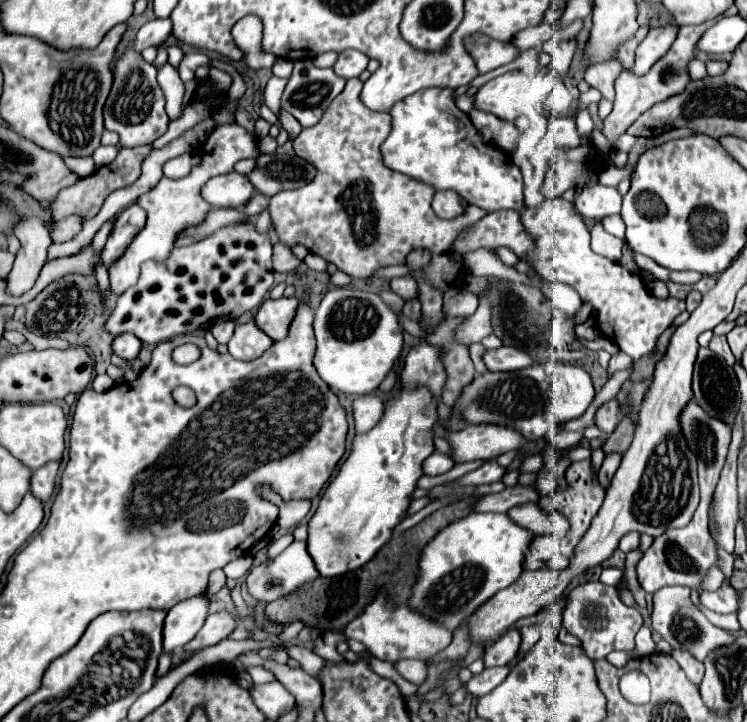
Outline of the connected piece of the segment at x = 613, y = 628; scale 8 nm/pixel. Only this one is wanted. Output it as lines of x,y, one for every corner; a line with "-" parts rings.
585,582
569,592
569,602
563,610
563,626
569,634
579,638
585,654
597,660
613,650
631,652
635,648
635,634
643,626
643,618
635,608
629,608
619,600
617,588
601,582

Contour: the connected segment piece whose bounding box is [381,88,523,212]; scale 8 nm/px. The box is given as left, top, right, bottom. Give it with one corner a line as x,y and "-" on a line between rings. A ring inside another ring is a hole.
423,88
407,96
405,100
397,102
389,114
393,116
393,130
383,142
381,152
383,152
383,162
391,170
423,180
431,184
435,190
455,190
467,200
467,204
475,204
487,212
503,208
513,208
513,210
523,208
523,176
519,168
511,162
505,150
495,148
484,141
469,116
455,106
451,88

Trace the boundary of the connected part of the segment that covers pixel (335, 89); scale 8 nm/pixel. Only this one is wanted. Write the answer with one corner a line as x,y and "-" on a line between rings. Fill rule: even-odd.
299,60
299,62
295,62
291,80
281,98
281,108
289,110
303,128
313,126
321,120
325,108
329,108
329,104
335,100
335,96
341,94
341,88
345,88
345,82
347,80
337,76
333,72
333,68
317,68
311,64
311,60

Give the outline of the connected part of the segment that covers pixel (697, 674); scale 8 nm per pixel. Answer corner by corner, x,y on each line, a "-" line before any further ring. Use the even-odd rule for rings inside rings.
673,650
671,656
679,662
679,666
683,668
683,672
687,674
687,678
693,684
699,684
701,682
705,668
703,668
703,664
695,656
689,656
689,652
681,652
681,650

